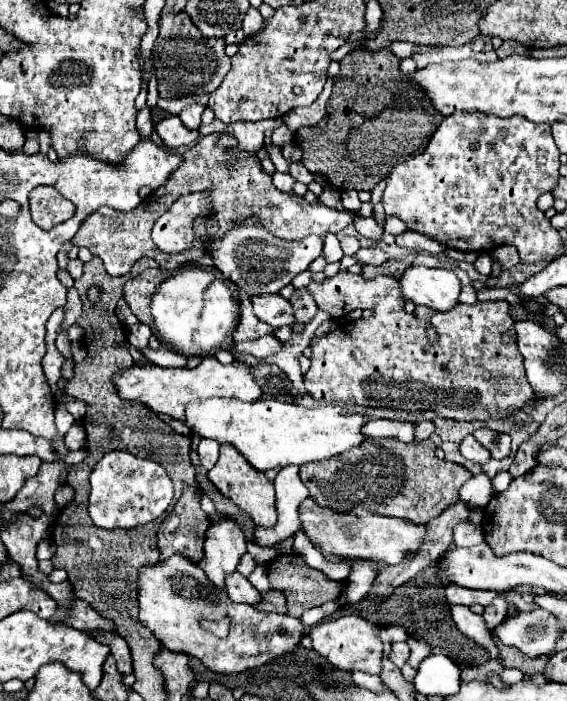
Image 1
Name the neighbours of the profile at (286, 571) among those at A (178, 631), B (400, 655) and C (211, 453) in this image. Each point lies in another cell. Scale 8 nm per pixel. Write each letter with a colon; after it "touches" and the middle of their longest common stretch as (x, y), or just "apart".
A: touches (292, 616)
B: apart
C: apart

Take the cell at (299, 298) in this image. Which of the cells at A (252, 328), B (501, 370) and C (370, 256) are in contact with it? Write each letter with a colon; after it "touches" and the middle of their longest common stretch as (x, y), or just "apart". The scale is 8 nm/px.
A: apart
B: touches (312, 297)
C: apart

